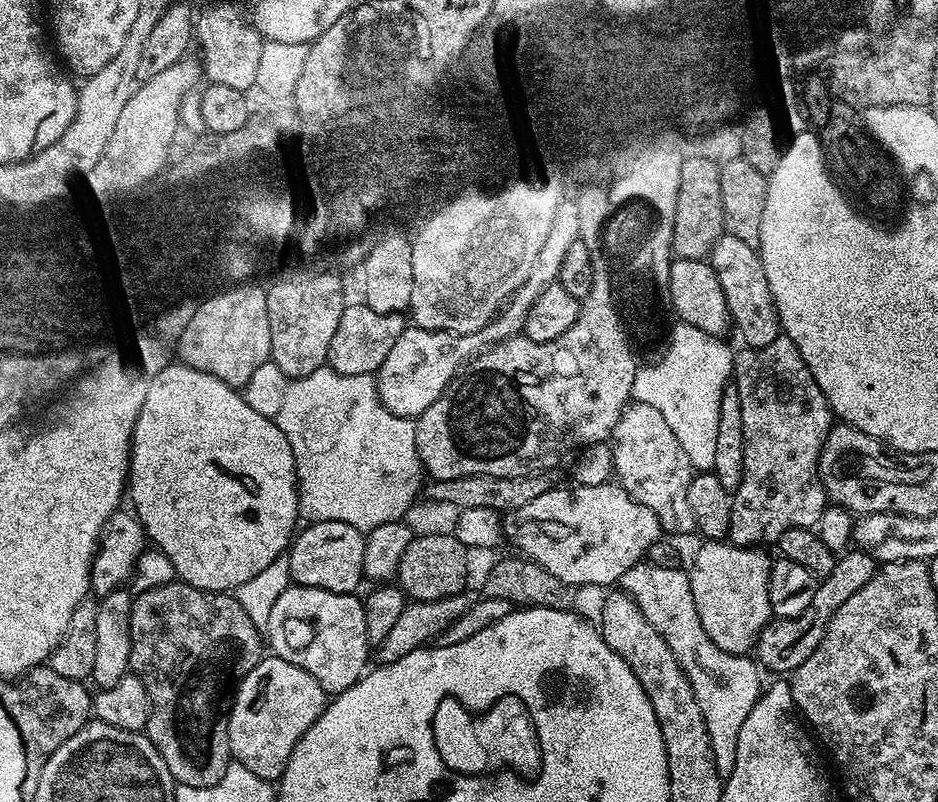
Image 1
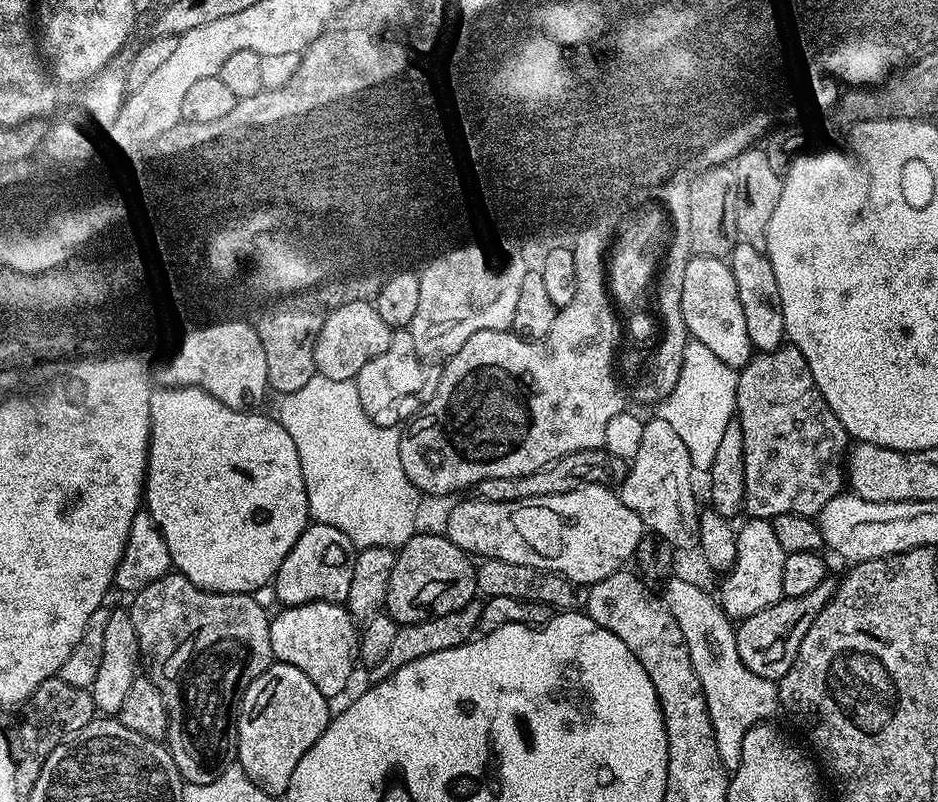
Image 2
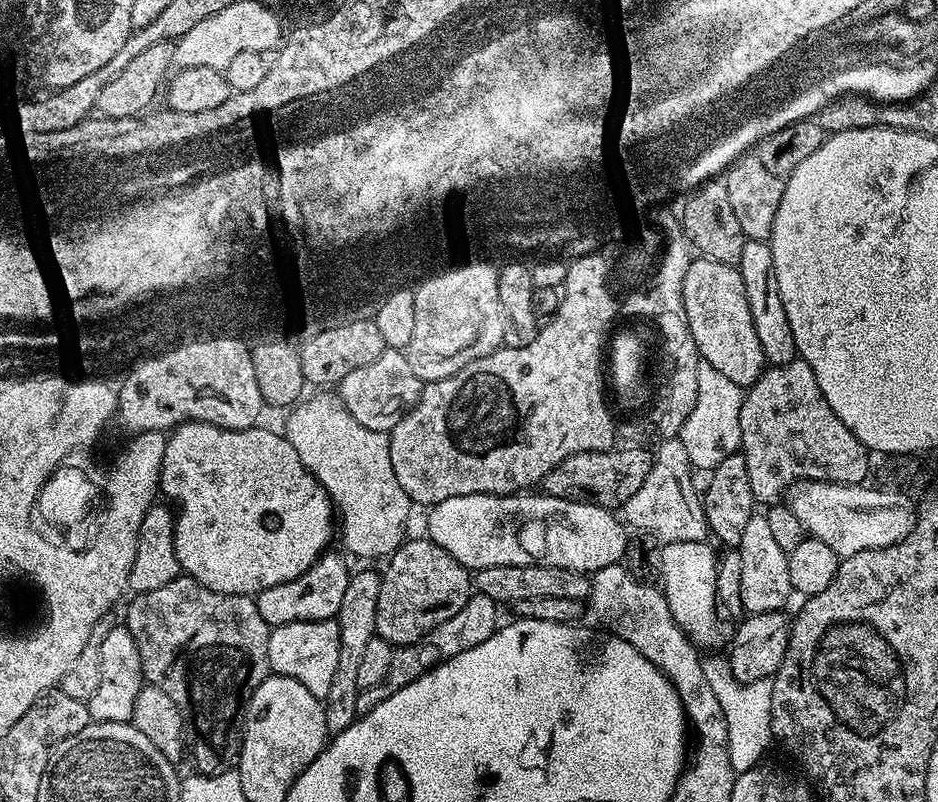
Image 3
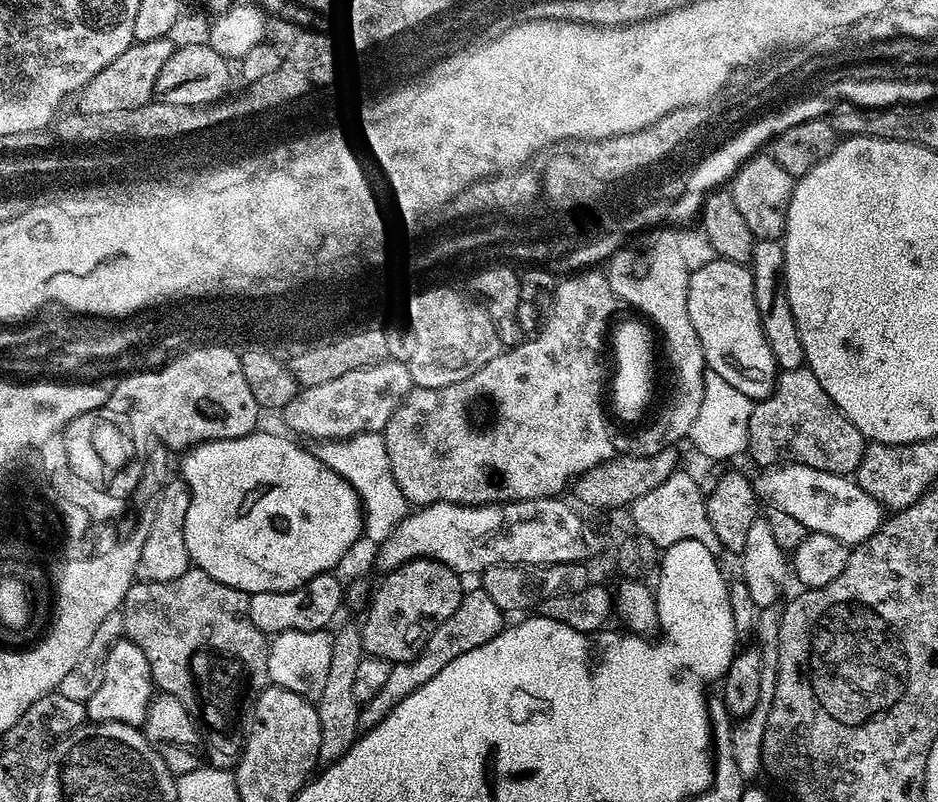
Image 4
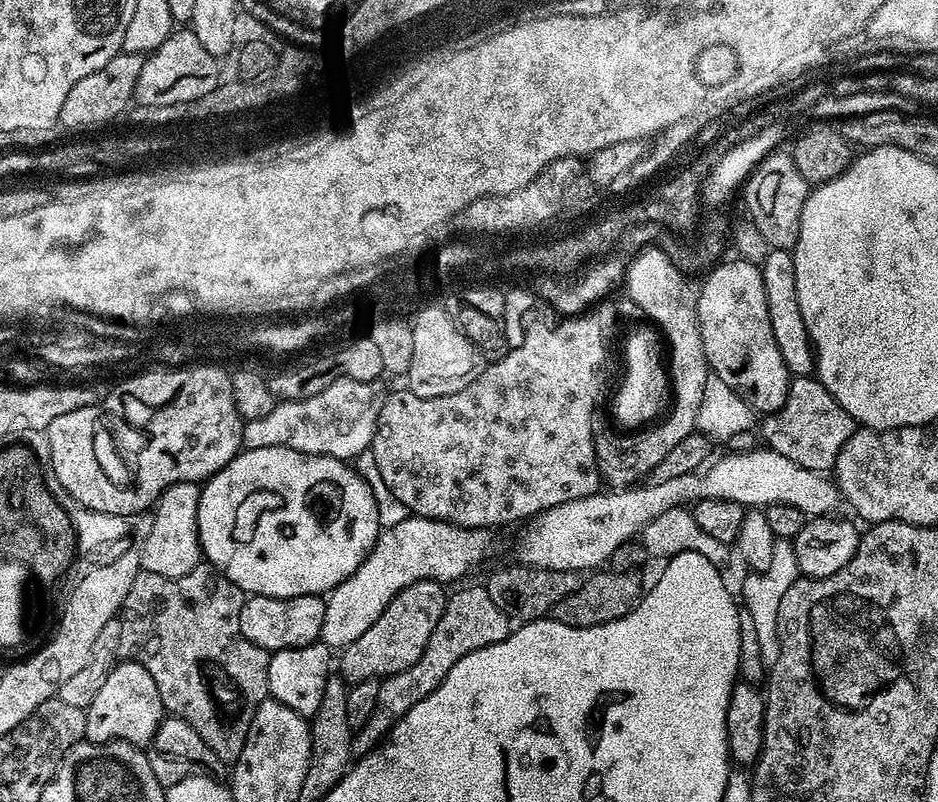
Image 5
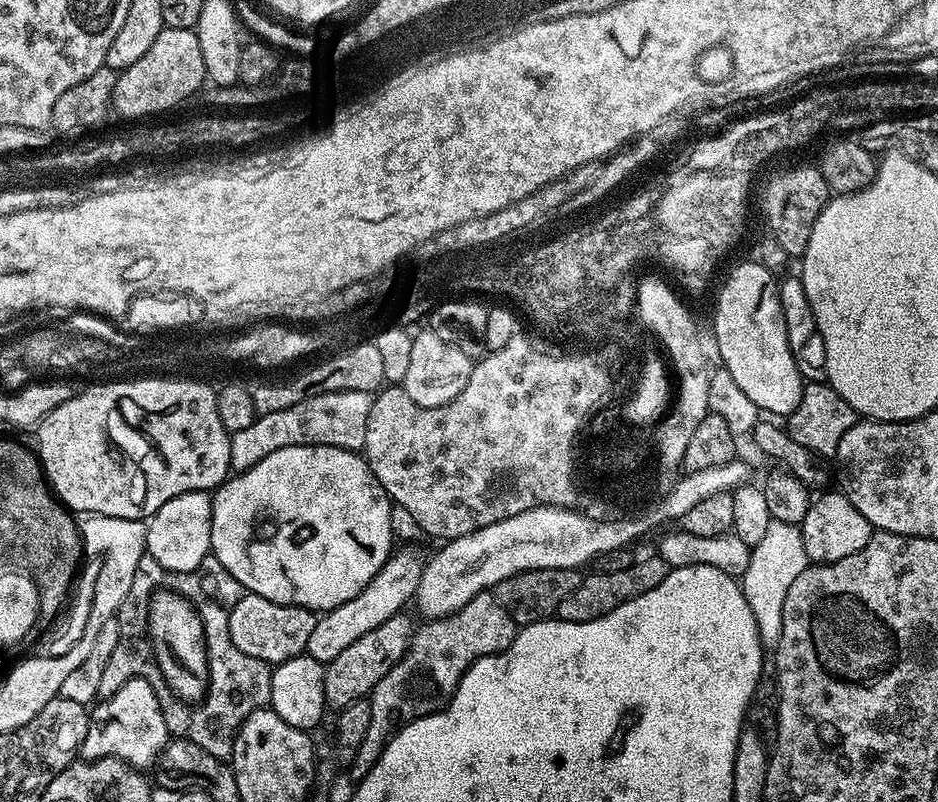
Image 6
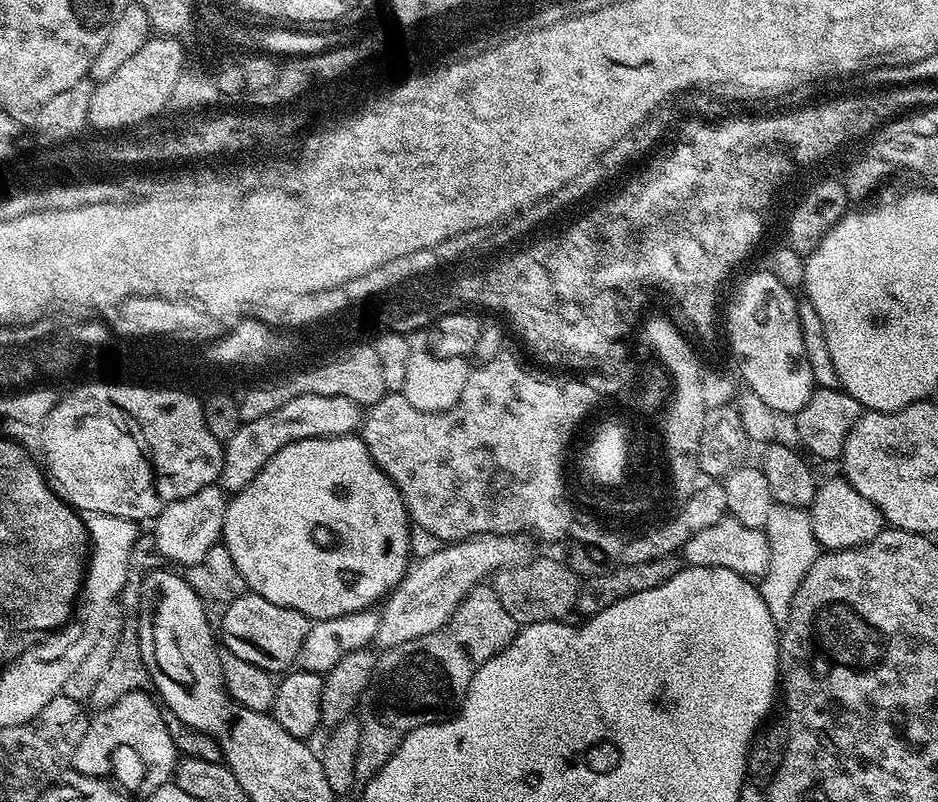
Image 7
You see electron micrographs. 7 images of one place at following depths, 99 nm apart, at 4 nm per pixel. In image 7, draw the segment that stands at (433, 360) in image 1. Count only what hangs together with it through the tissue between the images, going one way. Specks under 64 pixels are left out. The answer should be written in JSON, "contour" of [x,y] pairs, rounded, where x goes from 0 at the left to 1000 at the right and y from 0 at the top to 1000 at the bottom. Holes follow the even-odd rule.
{"contour":[[[326,491],[311,494],[296,511],[288,511],[279,521],[261,524],[254,536],[241,550],[238,550],[239,575],[235,587],[233,605],[240,615],[257,613],[264,602],[305,556],[319,549],[329,549],[340,544],[373,544],[385,532],[385,505],[373,501],[373,496]]]}

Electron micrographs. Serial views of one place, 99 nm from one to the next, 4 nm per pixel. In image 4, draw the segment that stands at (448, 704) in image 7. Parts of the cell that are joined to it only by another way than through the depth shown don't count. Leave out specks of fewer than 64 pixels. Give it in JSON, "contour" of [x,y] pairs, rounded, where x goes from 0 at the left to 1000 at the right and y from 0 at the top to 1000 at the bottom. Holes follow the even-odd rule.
{"contour":[[[515,736],[506,737],[496,737],[488,761],[484,761],[484,766],[480,766],[480,771],[475,771],[475,776],[471,776],[471,781],[467,781],[463,791],[458,791],[458,800],[454,800],[454,805],[440,823],[418,829],[412,855],[407,855],[407,862],[399,865],[399,870],[394,870],[394,875],[390,875],[384,884],[382,905],[385,914],[393,913],[396,908],[403,905],[403,900],[407,900],[407,895],[412,895],[412,890],[416,890],[416,885],[420,885],[424,875],[429,875],[429,870],[441,865],[446,855],[454,855],[454,850],[458,850],[458,845],[463,845],[467,835],[472,835],[478,827],[484,825],[488,815],[497,815],[497,810],[505,810],[505,805],[514,805],[514,800],[522,800],[532,788],[537,787],[538,764],[534,763],[531,756],[527,756],[522,741]]]}

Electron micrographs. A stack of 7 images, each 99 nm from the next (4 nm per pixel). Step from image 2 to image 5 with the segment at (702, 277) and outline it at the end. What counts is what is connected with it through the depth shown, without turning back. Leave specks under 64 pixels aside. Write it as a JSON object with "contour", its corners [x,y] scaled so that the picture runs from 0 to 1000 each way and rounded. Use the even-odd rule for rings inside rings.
{"contour":[[[780,322],[777,329],[774,328],[765,328],[749,345],[751,355],[744,359],[742,372],[742,395],[755,458],[807,515],[828,514],[838,501],[842,465],[838,451],[834,451],[829,426],[825,426],[825,411],[821,411],[821,387],[817,387],[817,357],[812,352],[812,342],[809,333],[799,324]]]}

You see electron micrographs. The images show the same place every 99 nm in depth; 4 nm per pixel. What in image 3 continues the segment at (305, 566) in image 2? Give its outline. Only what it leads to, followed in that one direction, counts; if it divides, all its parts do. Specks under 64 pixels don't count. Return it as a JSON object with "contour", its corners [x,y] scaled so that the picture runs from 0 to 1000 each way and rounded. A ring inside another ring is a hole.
{"contour":[[[355,686],[346,687],[341,697],[330,706],[318,721],[309,726],[301,726],[296,731],[288,731],[273,739],[271,747],[275,756],[275,766],[290,783],[305,781],[309,776],[326,776],[327,773],[357,773],[365,756],[365,744],[369,741],[373,707]]]}

